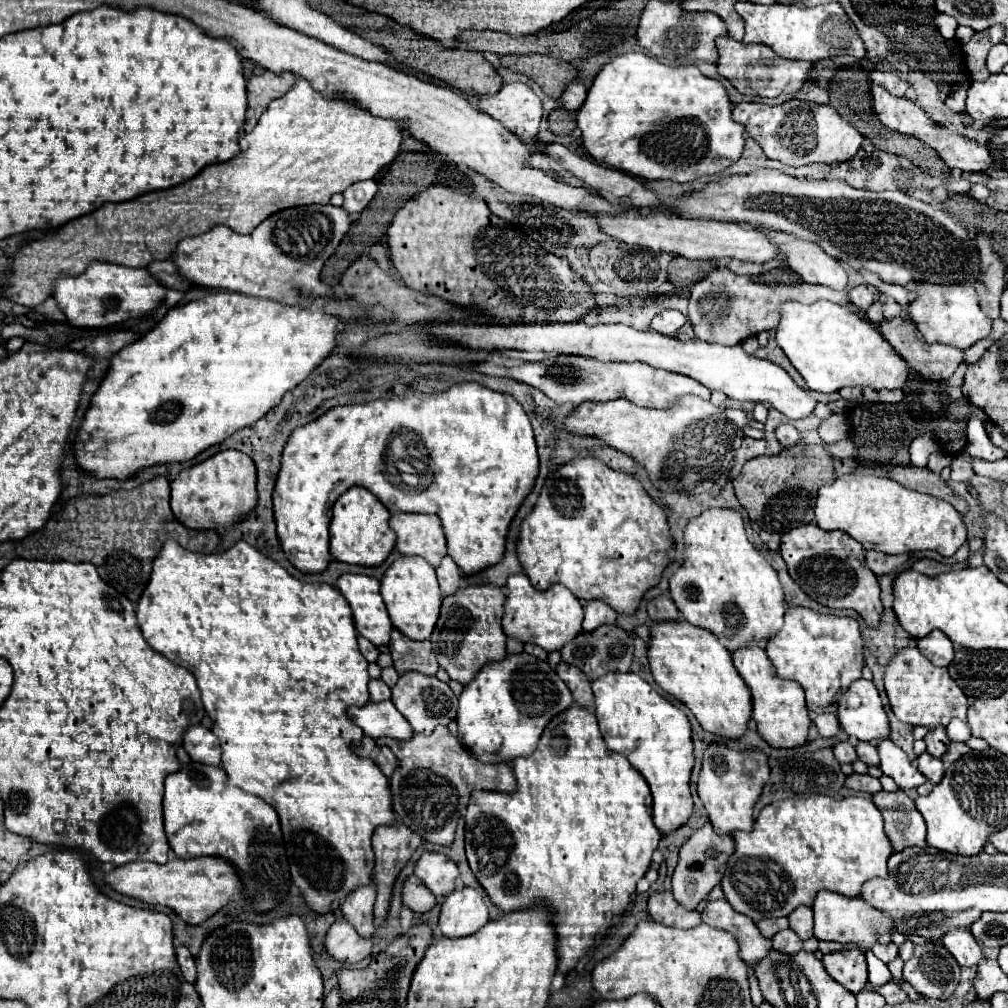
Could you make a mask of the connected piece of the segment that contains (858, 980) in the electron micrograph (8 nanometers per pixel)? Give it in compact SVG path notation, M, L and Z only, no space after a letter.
M848 947L822 957L822 963L832 979L852 993L860 993L868 981L866 957L860 947Z

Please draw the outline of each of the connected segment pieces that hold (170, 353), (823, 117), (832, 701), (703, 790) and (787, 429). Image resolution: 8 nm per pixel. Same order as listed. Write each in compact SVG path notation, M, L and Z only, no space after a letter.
M214 291L208 293L204 299L194 299L190 303L178 305L172 311L168 311L168 315L142 339L130 343L128 347L120 349L112 361L110 361L110 369L108 375L104 377L100 389L94 393L92 397L92 407L88 409L84 423L78 431L78 443L76 443L76 459L80 463L80 467L88 473L94 473L96 477L114 477L114 479L126 479L130 475L134 475L136 471L140 471L142 467L154 465L154 463L176 463L176 461L188 461L194 455L202 453L204 449L208 449L210 445L222 443L226 437L230 437L232 433L236 433L242 427L248 427L252 423L256 423L262 415L266 415L272 407L276 407L280 403L280 399L294 389L296 385L300 385L324 359L330 357L332 349L336 347L336 341L340 337L340 327L344 325L344 321L336 315L326 313L326 303L330 303L330 297L310 297L310 295L302 295L302 305L286 305L282 301L272 301L272 299L260 299L260 297L250 297L250 295L242 295L238 291Z
M792 99L782 105L766 103L738 103L732 111L732 119L742 123L748 135L760 143L766 157L778 159L786 165L808 165L808 163L834 163L850 161L862 145L858 129L842 119L832 105L820 105L814 101Z
M786 607L786 615L784 615L784 625L782 629L772 635L772 639L766 641L766 653L772 661L772 665L776 667L776 673L782 679L792 679L796 683L802 685L804 693L806 693L806 703L808 709L812 713L834 713L838 703L838 695L842 691L846 691L846 687L860 679L860 671L864 665L864 657L862 657L862 637L860 637L860 629L858 629L858 621L852 617L844 617L844 615L830 615L830 613L820 613L808 607Z
M710 743L704 751L702 771L698 777L698 797L704 803L710 823L714 825L716 833L730 831L750 831L752 829L752 807L762 793L764 783L768 781L770 767L768 757L758 749L744 749L736 751L730 749L726 743Z
M788 423L776 427L776 439L778 439L782 445L786 445L786 447L790 447L790 445L802 445L802 443L804 443L802 435L800 435L792 425L788 425Z

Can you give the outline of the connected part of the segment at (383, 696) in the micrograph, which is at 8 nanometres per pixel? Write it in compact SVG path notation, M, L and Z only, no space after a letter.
M370 679L368 689L370 689L370 699L372 701L386 701L386 699L390 699L390 687L382 679Z

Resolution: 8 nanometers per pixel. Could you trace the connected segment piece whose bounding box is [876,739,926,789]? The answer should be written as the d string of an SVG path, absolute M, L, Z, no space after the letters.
M878 739L876 749L880 755L882 773L890 775L900 789L912 789L926 781L926 777L916 769L916 765L906 757L906 753L890 739Z

